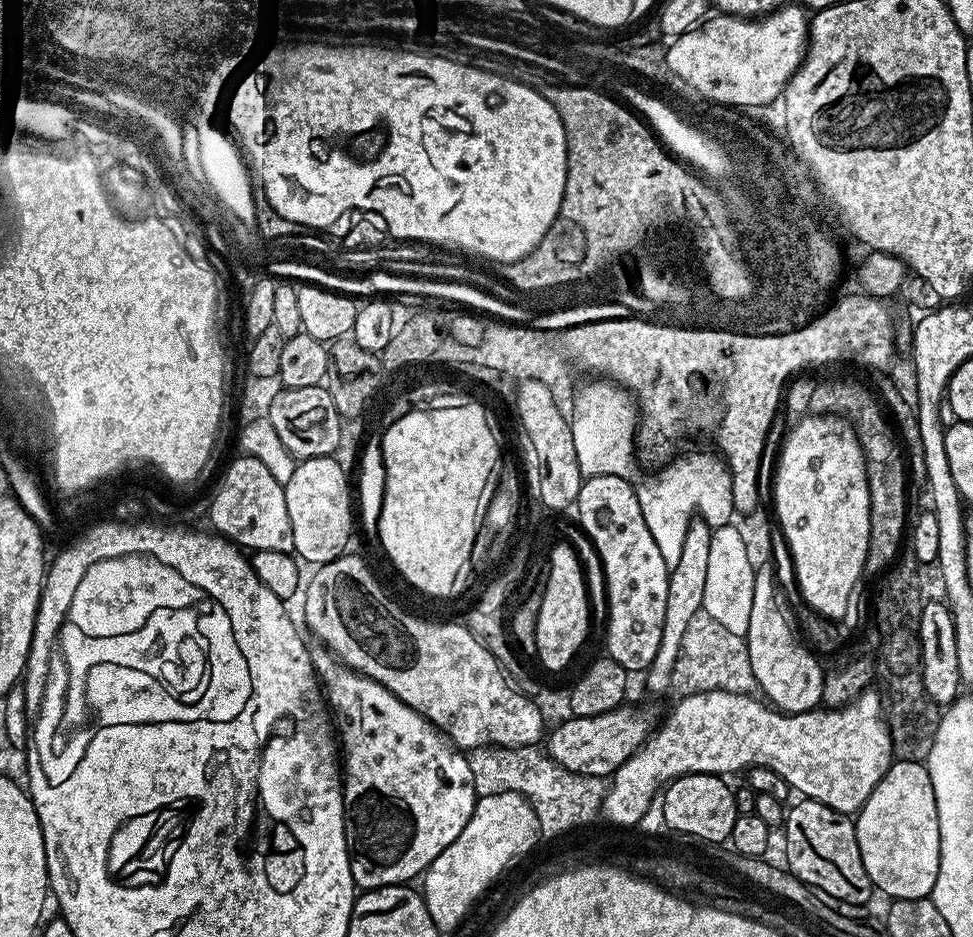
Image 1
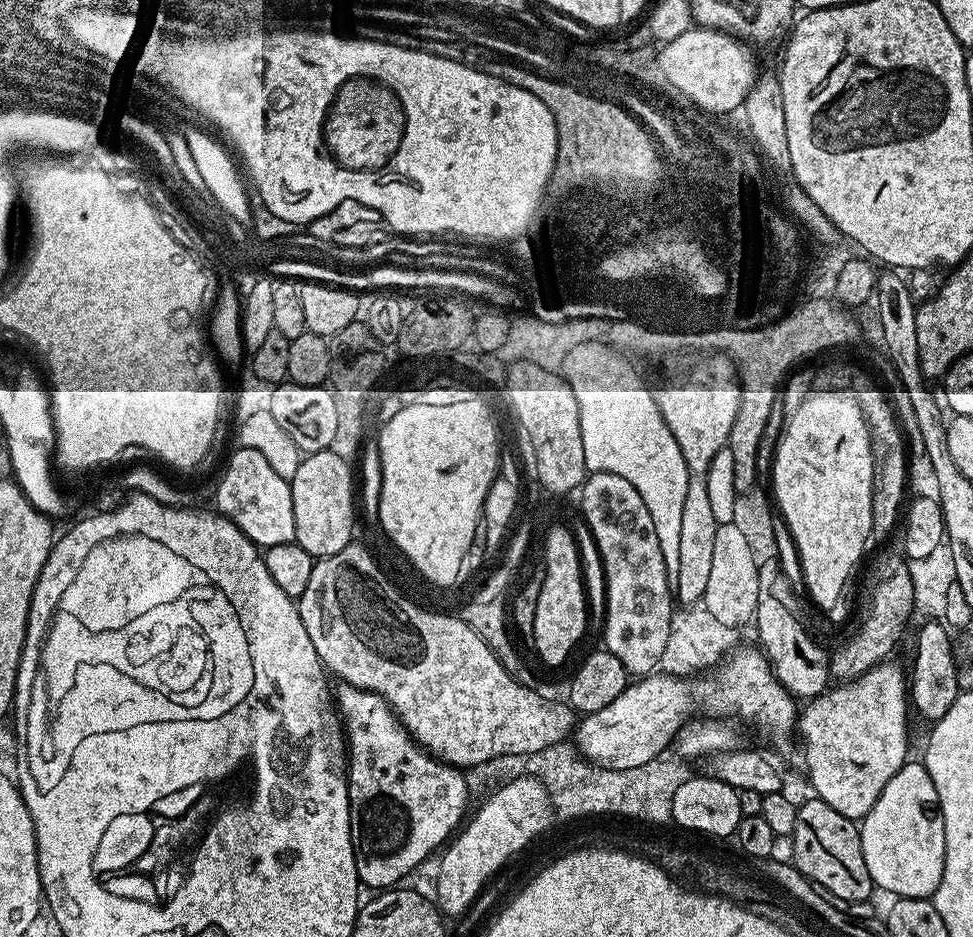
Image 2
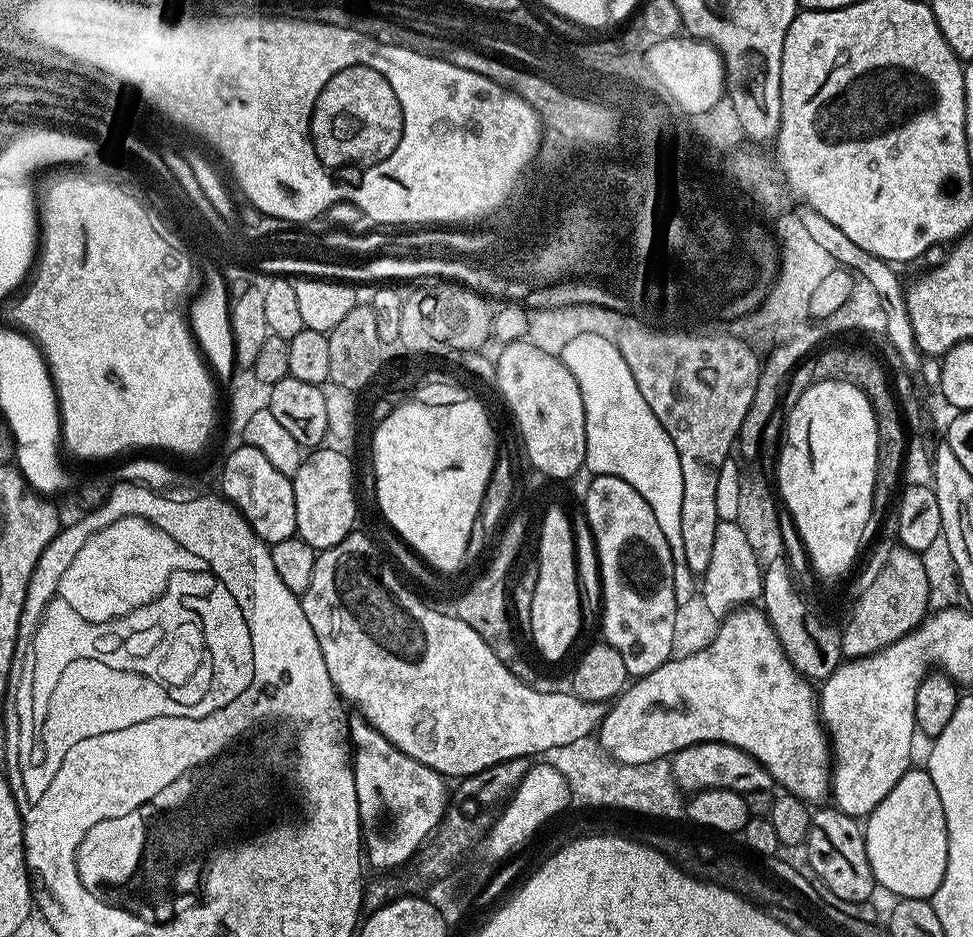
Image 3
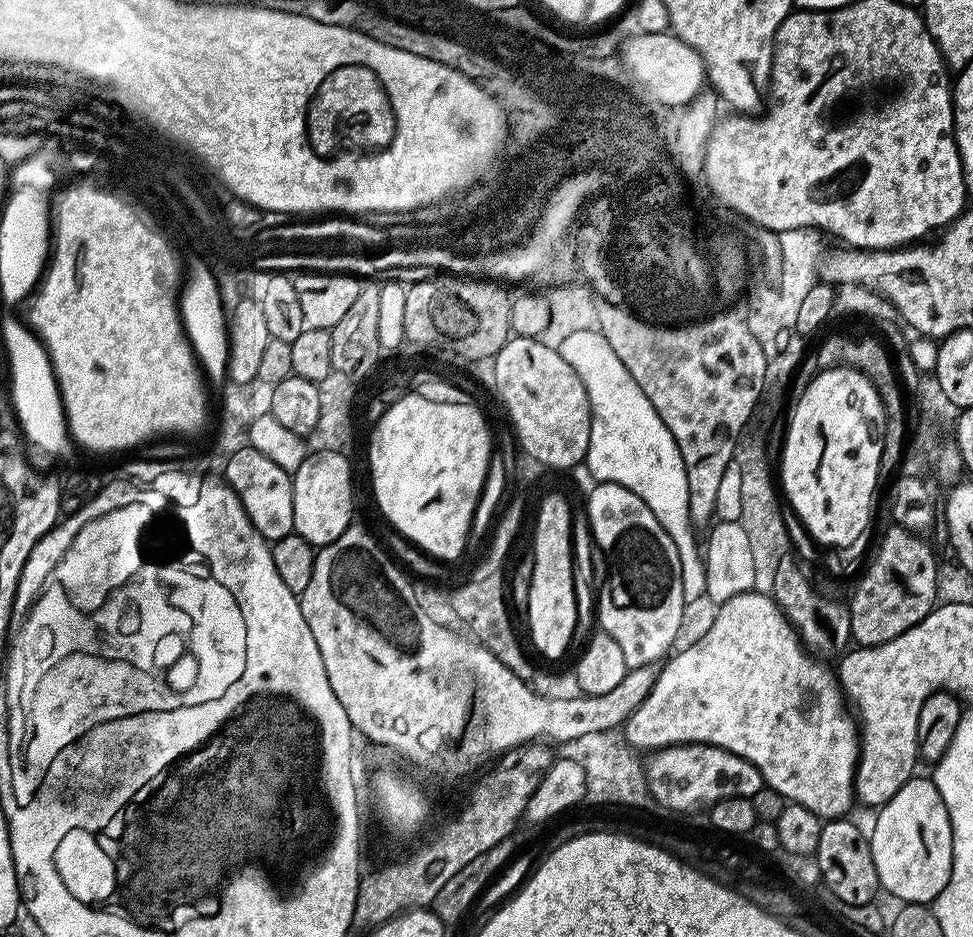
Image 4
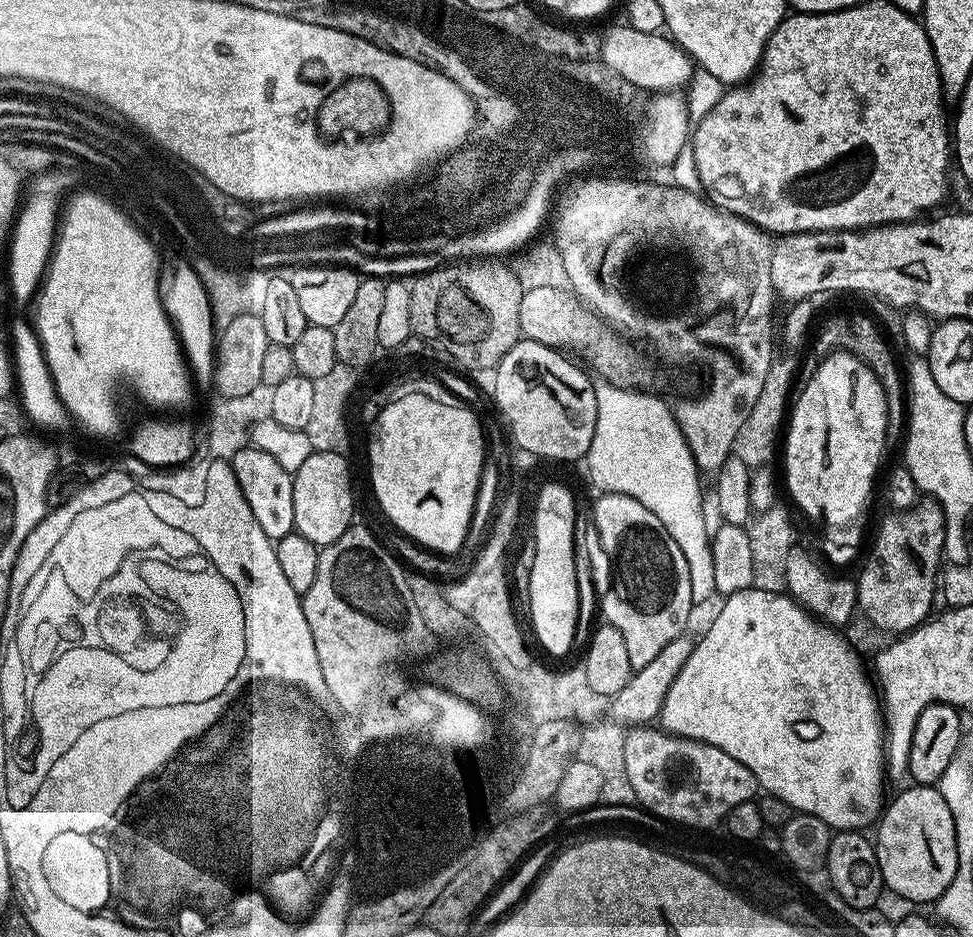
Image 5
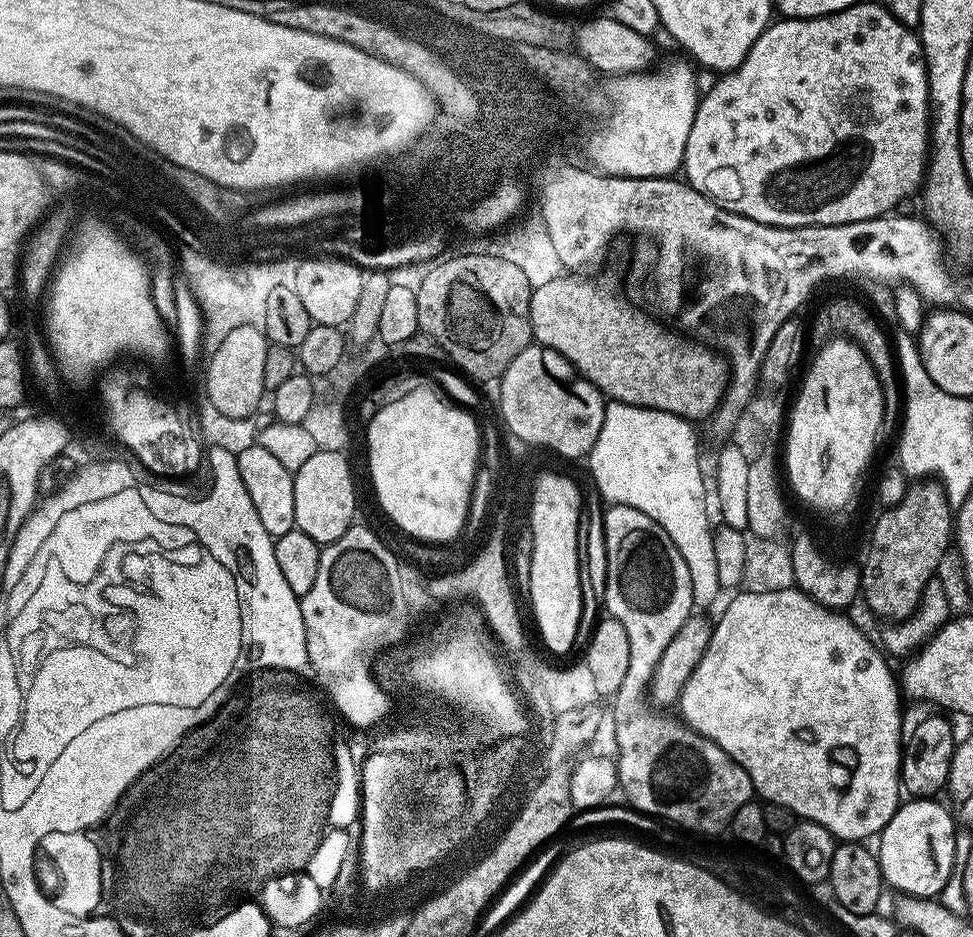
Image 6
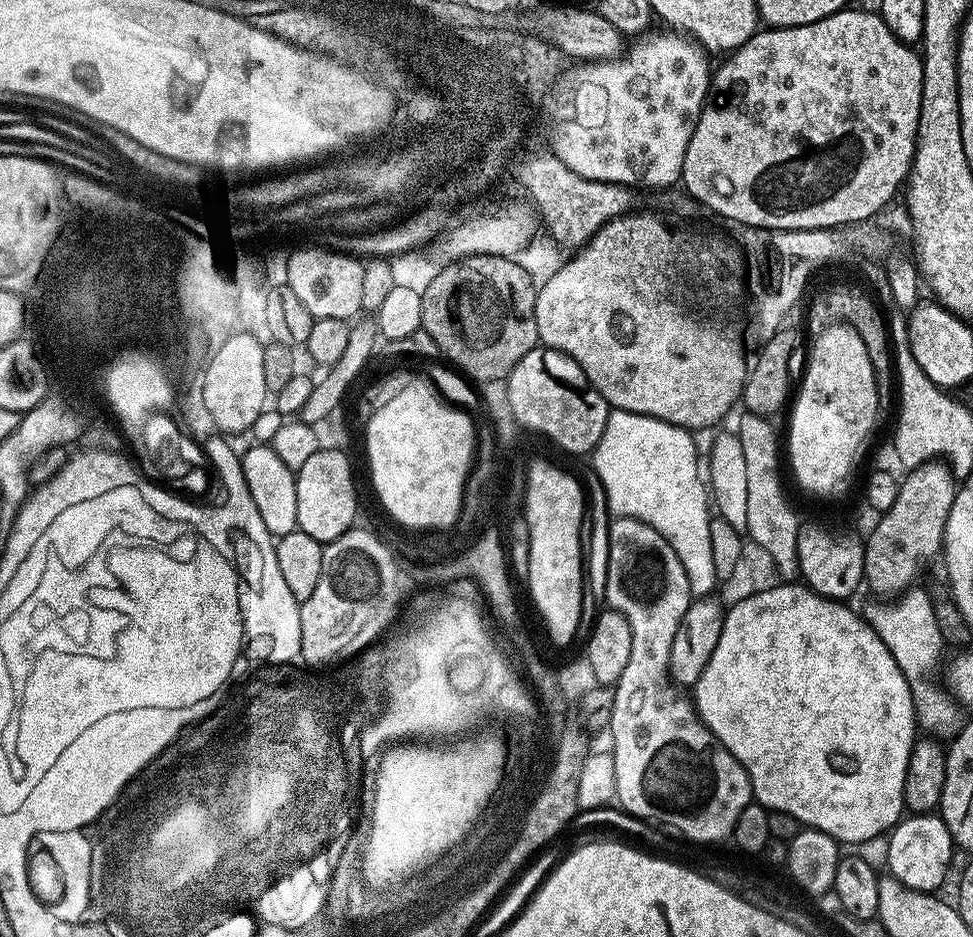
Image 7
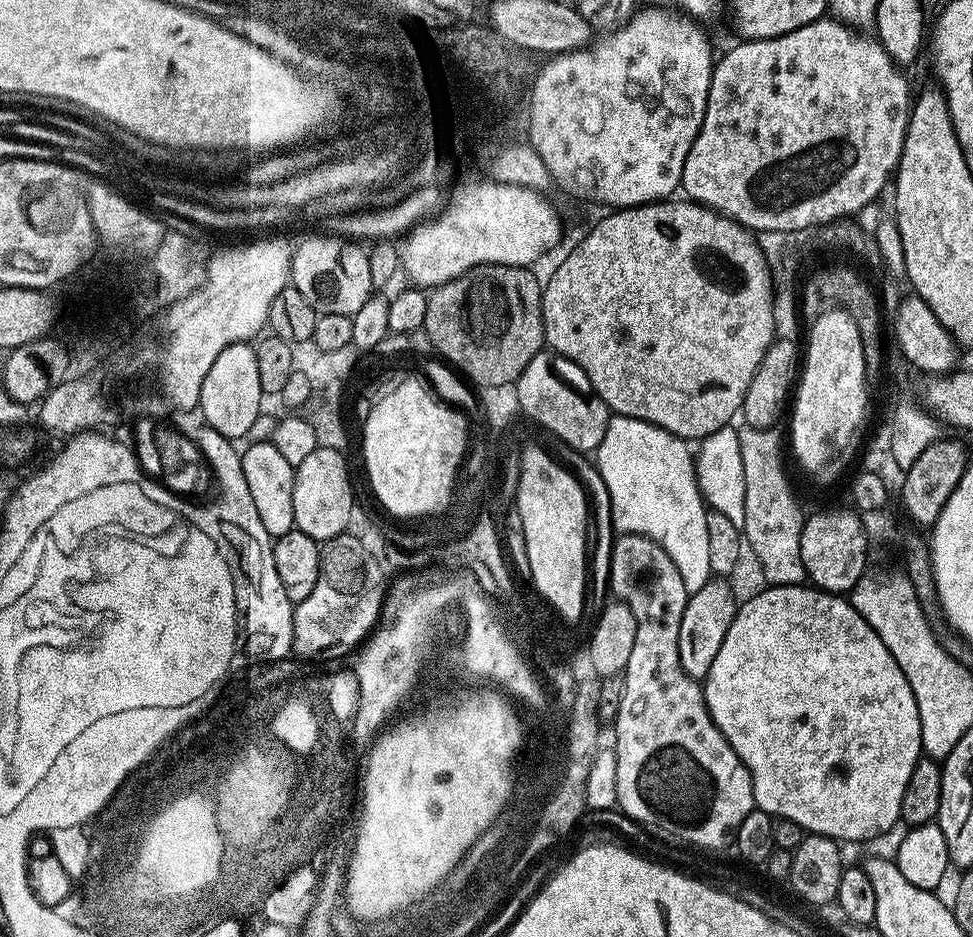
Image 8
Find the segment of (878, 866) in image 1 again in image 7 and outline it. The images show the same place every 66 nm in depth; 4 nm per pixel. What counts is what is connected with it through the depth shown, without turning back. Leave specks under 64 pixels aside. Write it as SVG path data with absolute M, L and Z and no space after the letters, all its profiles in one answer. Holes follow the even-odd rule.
M912 814L901 819L891 829L888 840L888 869L891 875L901 880L907 888L929 894L948 876L948 863L952 860L954 841L944 821L936 814Z

